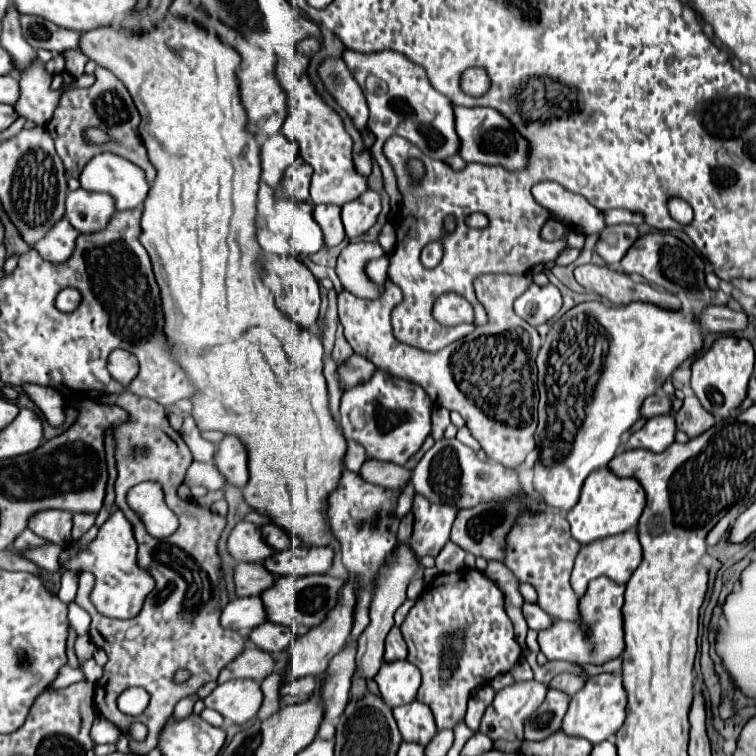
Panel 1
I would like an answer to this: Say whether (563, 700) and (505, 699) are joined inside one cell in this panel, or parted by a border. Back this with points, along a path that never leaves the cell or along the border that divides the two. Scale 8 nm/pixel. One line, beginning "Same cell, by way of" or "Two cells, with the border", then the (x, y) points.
Two cells, with the border (524, 740), (524, 722), (543, 704), (543, 701), (545, 700), (545, 697), (547, 696), (548, 690), (550, 688)

